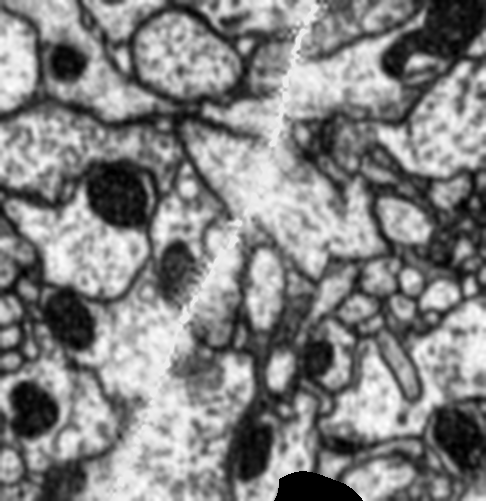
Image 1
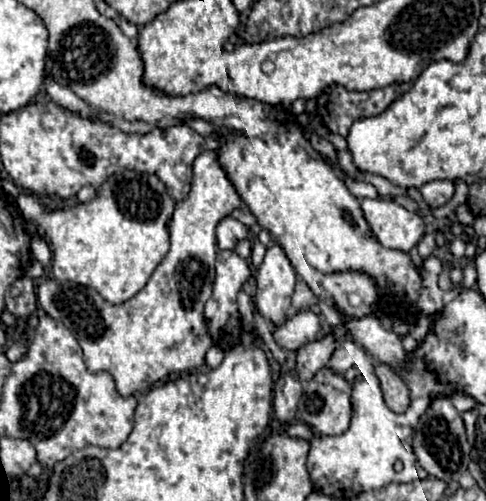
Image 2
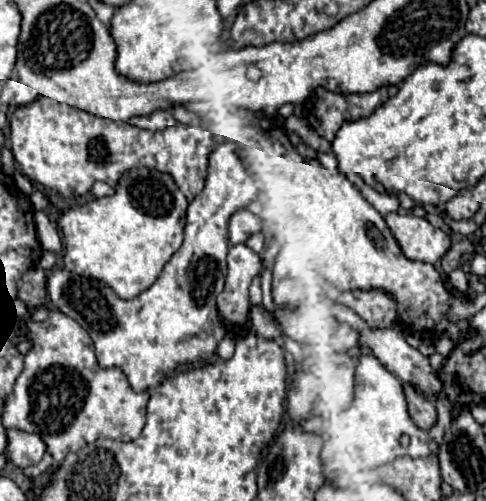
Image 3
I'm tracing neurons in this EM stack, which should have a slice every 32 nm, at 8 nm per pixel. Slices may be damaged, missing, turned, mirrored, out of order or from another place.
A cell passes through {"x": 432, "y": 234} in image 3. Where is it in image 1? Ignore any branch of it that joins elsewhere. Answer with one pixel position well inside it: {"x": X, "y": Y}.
{"x": 400, "y": 221}

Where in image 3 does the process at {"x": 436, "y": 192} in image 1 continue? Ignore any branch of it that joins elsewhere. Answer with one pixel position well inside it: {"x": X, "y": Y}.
{"x": 461, "y": 208}

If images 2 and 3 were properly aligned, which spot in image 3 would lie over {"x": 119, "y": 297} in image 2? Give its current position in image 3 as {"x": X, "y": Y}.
{"x": 131, "y": 291}

